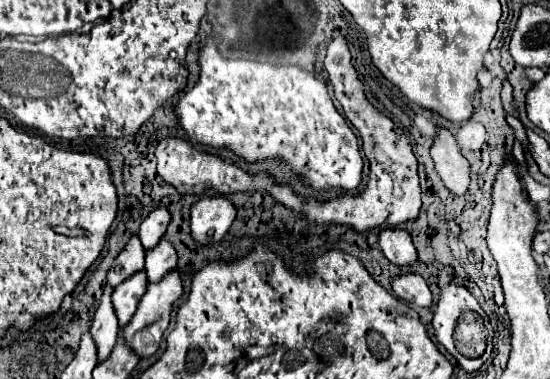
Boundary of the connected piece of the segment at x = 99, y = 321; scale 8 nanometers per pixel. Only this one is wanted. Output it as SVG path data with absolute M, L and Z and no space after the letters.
M106 287L102 301L100 301L100 307L96 309L96 315L94 315L94 321L90 327L90 335L92 335L94 345L96 345L98 363L108 359L108 355L112 353L116 339L118 339L118 321L116 321L116 315L112 311L110 293L112 293L112 289Z

